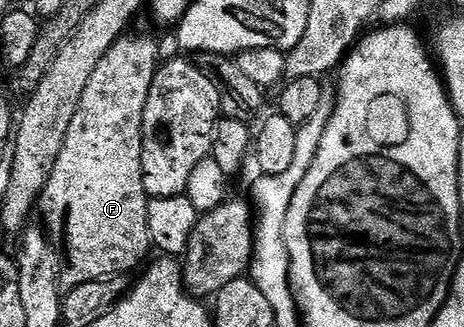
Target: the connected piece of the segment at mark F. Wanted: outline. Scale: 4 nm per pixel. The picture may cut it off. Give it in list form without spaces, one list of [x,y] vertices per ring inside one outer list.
[[[131,31],[117,39],[117,43],[104,55],[101,63],[97,63],[93,75],[89,75],[89,83],[69,123],[65,143],[57,155],[51,178],[43,188],[41,198],[42,224],[50,240],[55,243],[63,241],[62,265],[59,269],[60,290],[66,291],[81,283],[130,274],[130,269],[138,270],[139,260],[147,252],[152,252],[147,222],[149,198],[143,189],[141,147],[145,99],[149,97],[149,87],[155,78],[157,62],[160,60],[158,57],[159,45],[153,38],[142,37]]]

